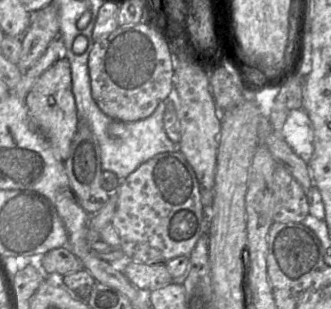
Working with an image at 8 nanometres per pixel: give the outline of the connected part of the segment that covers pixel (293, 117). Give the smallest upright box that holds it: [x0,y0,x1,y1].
[281,107,314,163]

